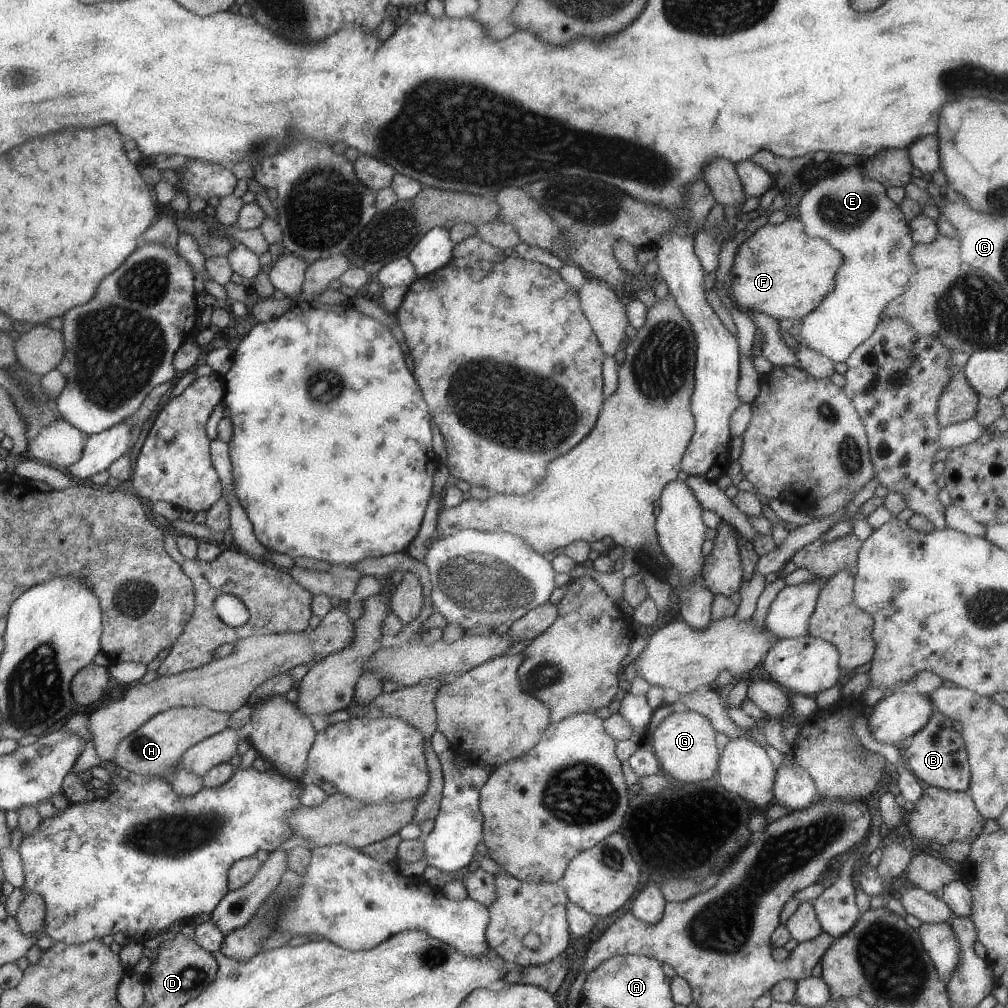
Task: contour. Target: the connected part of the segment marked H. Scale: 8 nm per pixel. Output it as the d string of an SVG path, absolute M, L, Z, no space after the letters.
M172 707L167 711L152 716L147 723L142 724L134 734L128 736L120 745L118 758L114 761L117 766L128 768L142 776L161 776L172 772L176 764L183 759L191 747L201 740L215 735L228 727L231 720L229 713L212 711L206 707Z

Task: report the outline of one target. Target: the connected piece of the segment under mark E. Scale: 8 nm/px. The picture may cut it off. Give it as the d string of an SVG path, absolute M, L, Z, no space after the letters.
M850 165L834 168L829 175L809 184L798 204L796 212L803 221L807 235L827 240L843 256L843 266L836 275L834 290L828 292L810 315L801 319L800 333L796 336L797 343L806 344L808 348L826 355L834 362L845 362L856 347L879 327L888 304L908 290L910 280L918 270L913 259L916 244L910 222L902 214L901 208L886 195L886 189L880 182L866 180L863 169Z

